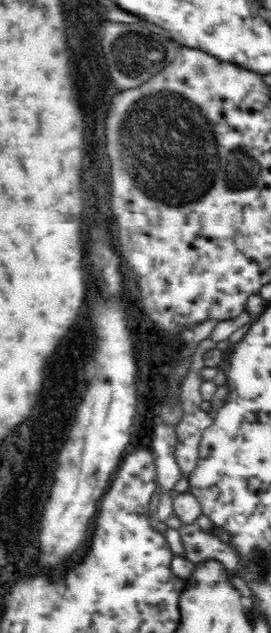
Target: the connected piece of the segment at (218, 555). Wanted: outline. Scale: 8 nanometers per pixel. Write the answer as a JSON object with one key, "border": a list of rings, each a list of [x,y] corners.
{"border":[[[185,524],[179,530],[186,549],[185,559],[192,561],[219,561],[224,567],[240,575],[243,565],[240,565],[237,551],[230,549],[228,542],[221,542],[214,535],[203,533],[195,524]]]}

